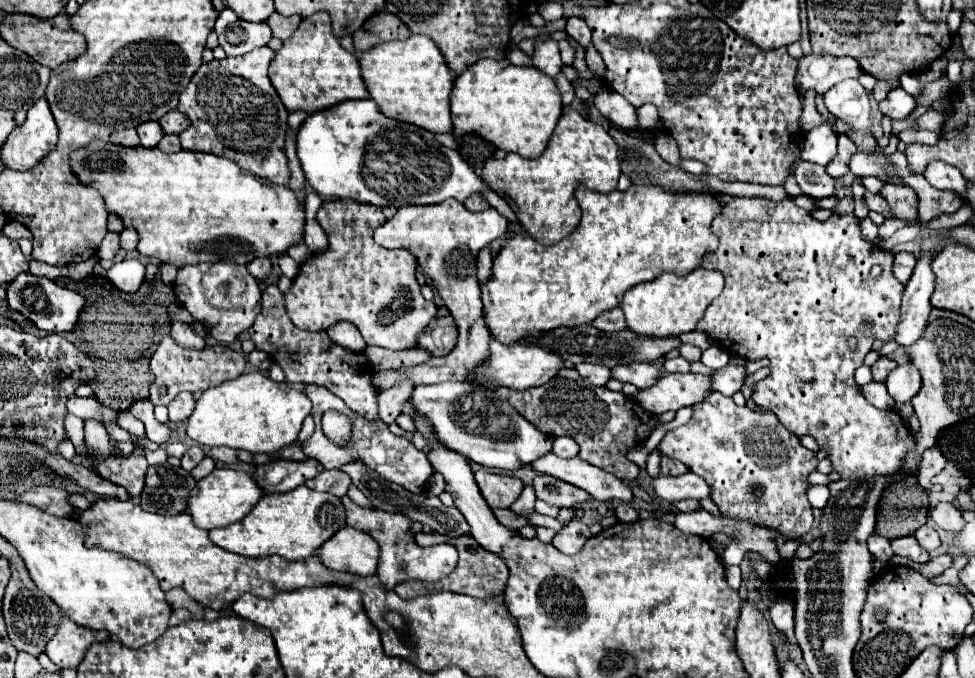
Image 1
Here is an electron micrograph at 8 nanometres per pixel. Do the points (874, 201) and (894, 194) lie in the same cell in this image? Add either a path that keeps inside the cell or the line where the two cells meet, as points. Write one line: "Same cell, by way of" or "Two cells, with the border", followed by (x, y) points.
Two cells, with the border (879, 193), (886, 200), (886, 203), (888, 203), (893, 218)

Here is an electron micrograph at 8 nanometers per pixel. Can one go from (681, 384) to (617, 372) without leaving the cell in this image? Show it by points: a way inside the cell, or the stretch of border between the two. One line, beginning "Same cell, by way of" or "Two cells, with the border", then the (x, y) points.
Two cells, with the border (639, 390), (654, 385), (654, 383), (656, 383), (656, 381), (660, 378), (662, 371)

